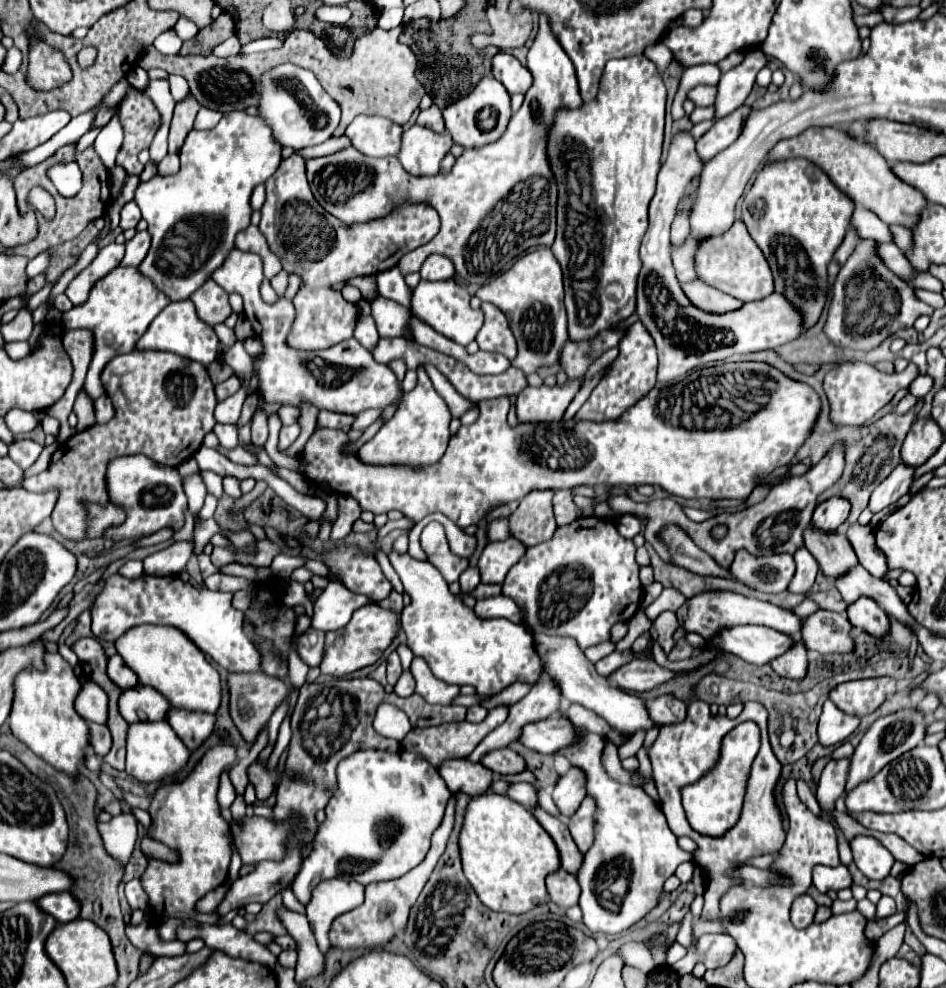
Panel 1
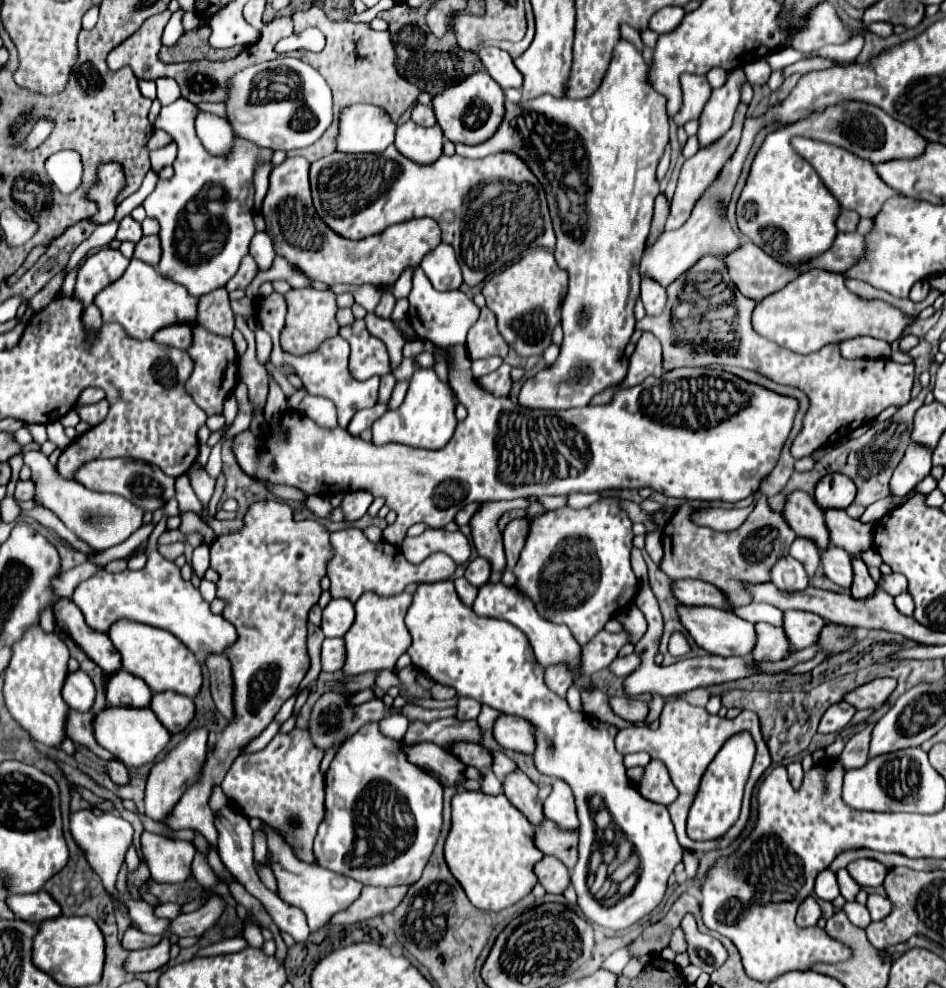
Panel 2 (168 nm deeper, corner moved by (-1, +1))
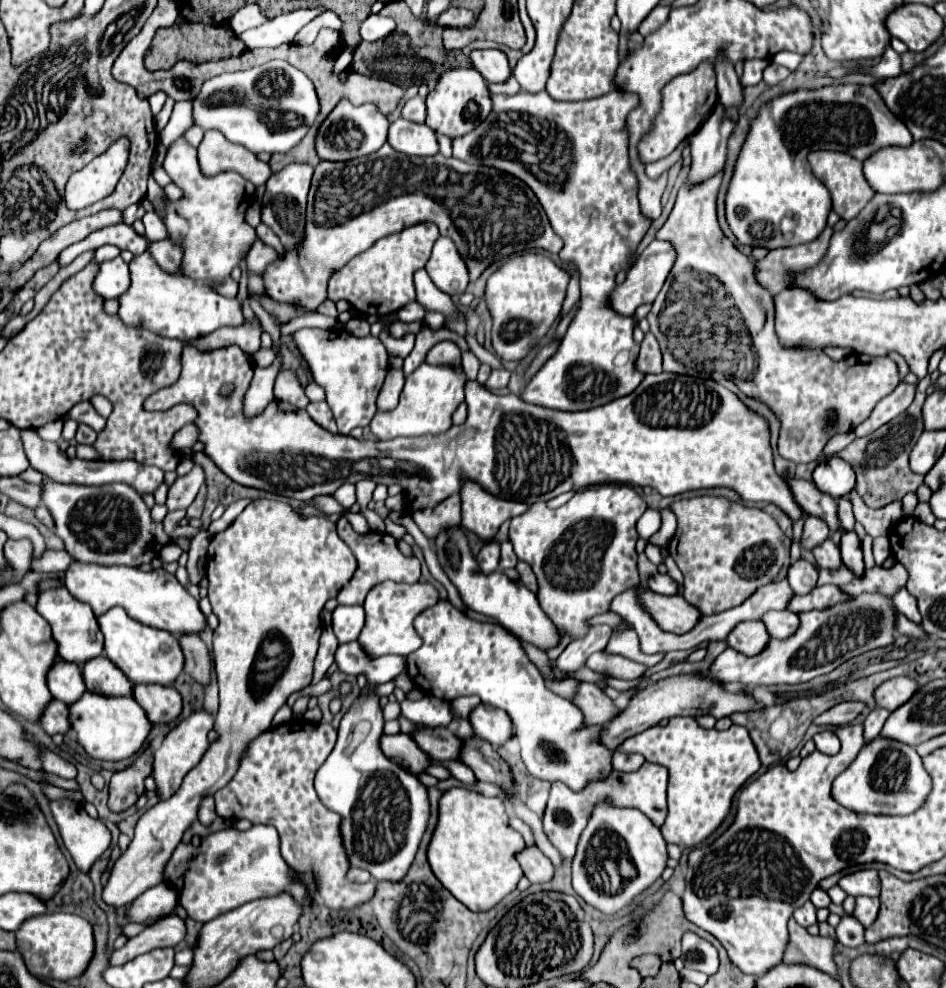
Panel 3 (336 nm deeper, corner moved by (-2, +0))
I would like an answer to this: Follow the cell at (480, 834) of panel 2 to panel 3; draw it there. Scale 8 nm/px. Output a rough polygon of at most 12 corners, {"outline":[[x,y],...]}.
{"outline":[[450,788],[428,846],[472,912],[516,890],[524,838],[504,802]]}

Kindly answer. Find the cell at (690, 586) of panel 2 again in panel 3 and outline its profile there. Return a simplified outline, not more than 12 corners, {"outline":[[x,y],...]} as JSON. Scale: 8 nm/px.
{"outline":[[668,574],[650,578],[650,590],[674,596],[680,590]]}

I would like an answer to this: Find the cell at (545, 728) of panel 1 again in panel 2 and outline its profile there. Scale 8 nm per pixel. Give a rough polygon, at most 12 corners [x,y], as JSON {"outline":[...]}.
{"outline":[[499,715],[493,737],[503,749],[531,755],[533,727],[519,717]]}

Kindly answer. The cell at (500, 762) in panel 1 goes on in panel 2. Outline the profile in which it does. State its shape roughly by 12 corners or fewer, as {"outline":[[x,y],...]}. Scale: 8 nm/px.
{"outline":[[453,743],[453,753],[479,771],[491,767],[491,753],[479,743]]}

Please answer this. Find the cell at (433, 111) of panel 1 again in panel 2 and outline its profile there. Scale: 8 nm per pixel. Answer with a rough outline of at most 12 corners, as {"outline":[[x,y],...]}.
{"outline":[[415,103],[411,119],[417,125],[435,125],[433,107]]}

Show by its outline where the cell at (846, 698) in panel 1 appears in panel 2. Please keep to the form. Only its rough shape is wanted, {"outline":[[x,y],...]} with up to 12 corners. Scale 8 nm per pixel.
{"outline":[[875,679],[845,695],[855,709],[881,707],[897,679]]}

